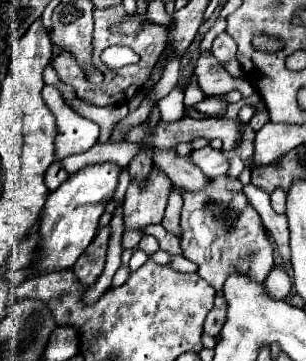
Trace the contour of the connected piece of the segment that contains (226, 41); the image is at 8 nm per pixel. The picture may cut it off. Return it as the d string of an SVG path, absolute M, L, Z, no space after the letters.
M223 32L215 38L213 42L213 55L221 63L235 59L235 53L237 53L237 45L235 45L235 41L233 41L233 37L229 33Z

